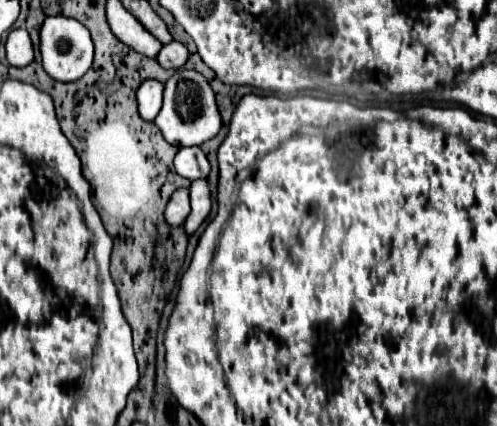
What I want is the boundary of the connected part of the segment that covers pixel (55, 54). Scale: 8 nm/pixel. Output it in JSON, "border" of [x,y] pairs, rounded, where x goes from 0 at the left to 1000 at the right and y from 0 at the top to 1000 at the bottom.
{"border":[[[131,38],[91,42],[82,75],[78,75],[78,117],[82,117],[87,160],[95,164],[95,174],[103,183],[111,183],[119,192],[159,188],[187,150],[183,80],[163,52],[155,52],[147,42],[131,42]]]}

